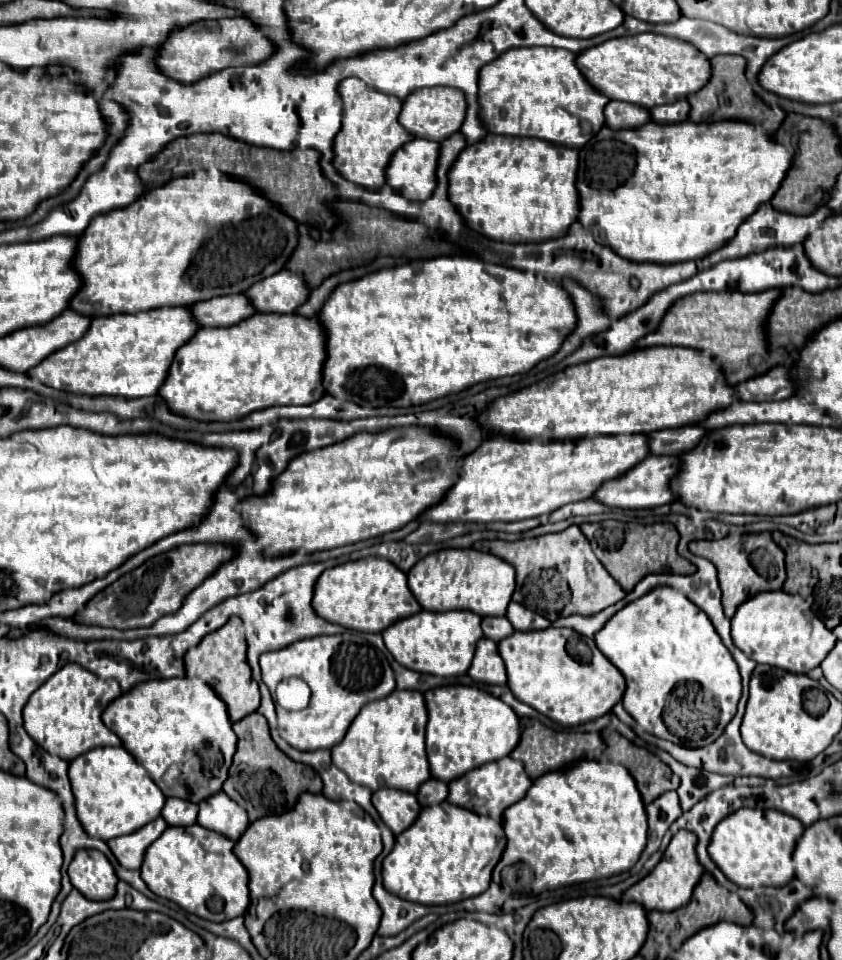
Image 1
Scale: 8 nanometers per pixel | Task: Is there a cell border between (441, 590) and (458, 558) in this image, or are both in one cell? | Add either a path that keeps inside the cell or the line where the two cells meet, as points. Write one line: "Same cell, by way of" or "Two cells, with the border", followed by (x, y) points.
Same cell, by way of (456, 586)

